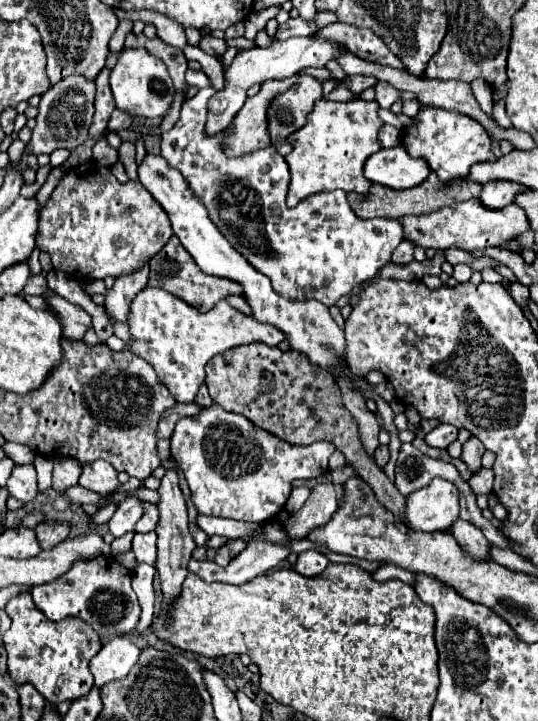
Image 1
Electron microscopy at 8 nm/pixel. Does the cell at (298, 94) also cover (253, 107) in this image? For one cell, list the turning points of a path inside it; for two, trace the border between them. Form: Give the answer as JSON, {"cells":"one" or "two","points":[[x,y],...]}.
{"cells":"two","points":[[271,145],[267,127],[268,106],[277,93],[286,92],[289,87],[292,87],[297,82],[297,75]]}

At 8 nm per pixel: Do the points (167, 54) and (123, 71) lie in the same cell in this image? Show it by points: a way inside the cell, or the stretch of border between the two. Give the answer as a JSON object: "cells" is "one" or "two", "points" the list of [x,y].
{"cells":"two","points":[[125,47],[144,47],[148,49],[150,54],[159,58],[167,66],[176,90]]}

